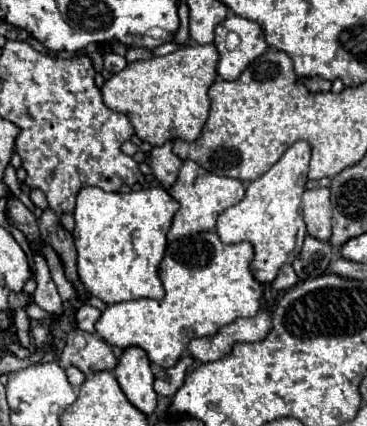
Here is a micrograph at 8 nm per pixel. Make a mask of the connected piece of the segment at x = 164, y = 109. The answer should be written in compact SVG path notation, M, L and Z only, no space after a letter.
M195 44L161 58L131 62L105 82L101 88L103 100L111 110L125 114L135 134L151 146L163 146L175 138L195 142L209 116L211 100L207 92L217 80L217 64L219 52L215 44Z

